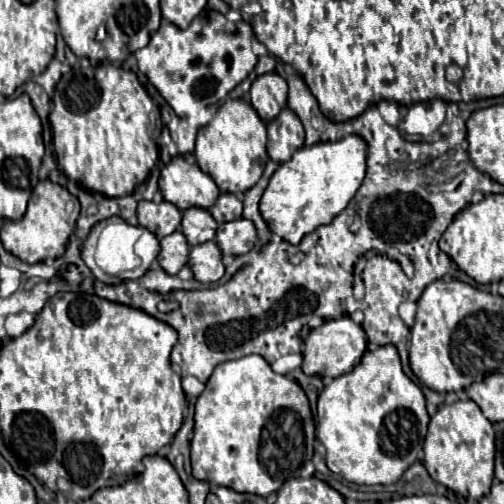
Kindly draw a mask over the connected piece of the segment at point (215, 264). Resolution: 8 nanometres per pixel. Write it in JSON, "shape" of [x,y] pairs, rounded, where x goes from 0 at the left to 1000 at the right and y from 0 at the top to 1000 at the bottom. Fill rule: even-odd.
{"shape":[[[405,480],[377,496],[377,536],[385,540],[385,552],[417,563],[444,548],[444,524],[440,524],[440,500],[429,488],[429,480]]]}

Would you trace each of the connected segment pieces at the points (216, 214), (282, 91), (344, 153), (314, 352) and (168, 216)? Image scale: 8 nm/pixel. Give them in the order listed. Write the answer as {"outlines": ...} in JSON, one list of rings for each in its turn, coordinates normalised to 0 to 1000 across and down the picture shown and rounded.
{"outlines":[[[[437,385],[429,405],[413,421],[433,444],[444,444],[452,437],[468,437],[480,429],[480,401],[464,385]]],[[[548,143],[520,147],[500,163],[496,175],[500,210],[524,242],[544,238],[560,214],[567,214],[571,194],[571,167]]],[[[694,266],[667,282],[603,290],[579,310],[579,317],[556,325],[552,337],[540,345],[532,373],[524,377],[524,389],[516,397],[516,425],[544,464],[552,464],[560,476],[575,484],[595,484],[595,476],[607,464],[623,460],[631,448],[655,444],[667,433],[667,425],[675,425],[690,409],[706,377],[714,373],[722,349],[726,349],[726,286],[714,270]]],[[[679,627],[671,635],[651,635],[639,647],[623,651],[603,675],[603,742],[635,746],[635,750],[667,750],[694,738],[718,710],[726,694],[726,663],[714,643],[702,643],[694,627]]],[[[282,397],[274,405],[274,440],[290,456],[298,456],[310,472],[325,472],[353,456],[357,448],[357,417],[337,401],[294,401]]]]}

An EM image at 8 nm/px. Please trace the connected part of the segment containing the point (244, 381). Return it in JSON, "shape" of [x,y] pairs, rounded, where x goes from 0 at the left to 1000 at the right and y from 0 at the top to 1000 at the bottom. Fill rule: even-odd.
{"shape":[[[484,706],[476,714],[452,714],[444,722],[433,722],[417,746],[417,754],[409,758],[409,770],[405,778],[393,786],[393,798],[389,798],[389,825],[385,825],[385,865],[381,865],[381,897],[377,897],[377,913],[381,913],[381,944],[389,944],[393,952],[405,952],[405,956],[429,956],[433,964],[448,964],[448,968],[460,968],[468,976],[492,976],[492,980],[512,980],[512,984],[532,984],[548,972],[556,972],[556,964],[587,944],[591,929],[615,909],[619,901],[619,881],[623,881],[623,829],[619,829],[619,817],[615,817],[615,802],[611,802],[611,790],[603,782],[603,774],[591,766],[587,754],[579,750],[567,750],[560,742],[548,742],[536,722],[520,710],[520,706]]]}

